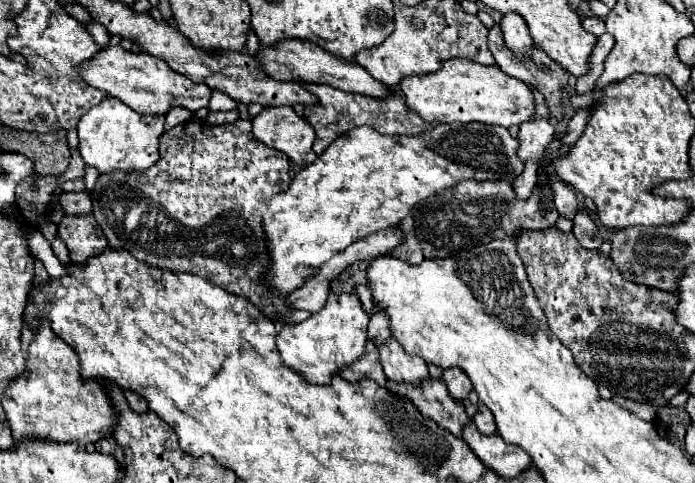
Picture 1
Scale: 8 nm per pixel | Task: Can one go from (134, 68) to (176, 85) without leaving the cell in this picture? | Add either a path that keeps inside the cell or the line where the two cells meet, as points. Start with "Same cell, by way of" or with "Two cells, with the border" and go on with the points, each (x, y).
Same cell, by way of (156, 84)

